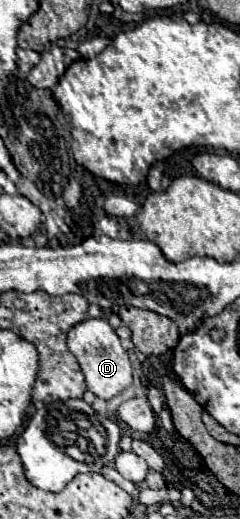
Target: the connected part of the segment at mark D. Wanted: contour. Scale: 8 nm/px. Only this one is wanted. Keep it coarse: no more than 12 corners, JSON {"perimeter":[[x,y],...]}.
{"perimeter":[[104,319],[66,339],[86,387],[112,399],[132,385],[130,357]]}

